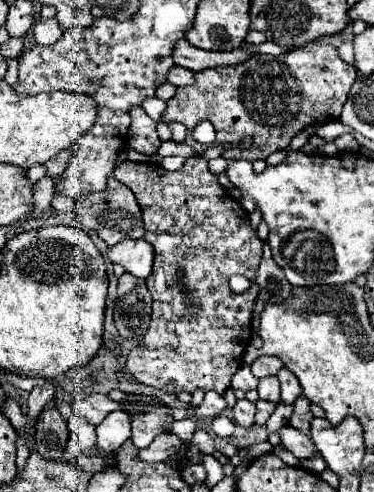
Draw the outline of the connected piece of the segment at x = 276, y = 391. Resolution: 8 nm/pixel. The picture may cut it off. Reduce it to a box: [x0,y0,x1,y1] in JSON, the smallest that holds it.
[258,377,280,403]

